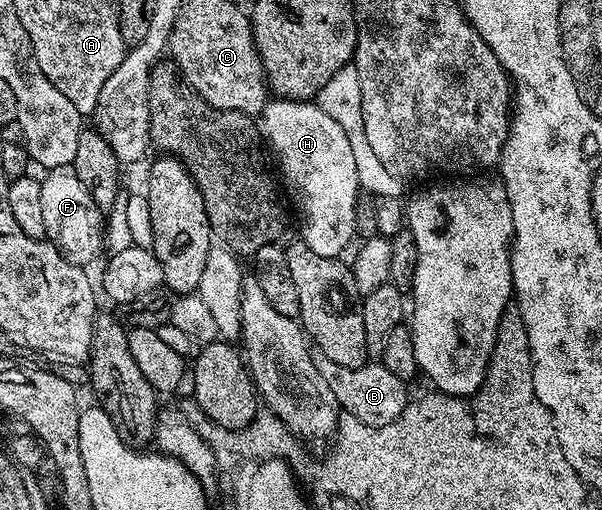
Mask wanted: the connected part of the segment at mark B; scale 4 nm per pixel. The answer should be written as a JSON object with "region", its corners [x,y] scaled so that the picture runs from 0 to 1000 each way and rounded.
{"region":[[[530,686],[520,688],[520,706],[523,724],[537,731],[537,747],[543,747],[550,771],[556,771],[561,800],[571,812],[588,814],[603,825],[603,833],[650,833],[650,825],[656,825],[656,818],[663,818],[663,810],[669,810],[669,802],[683,788],[683,773],[673,761],[678,759],[674,745],[656,739],[656,731],[650,731],[650,724],[638,720],[631,708],[615,708],[596,724],[576,724],[576,716],[556,716],[543,692]]]}

